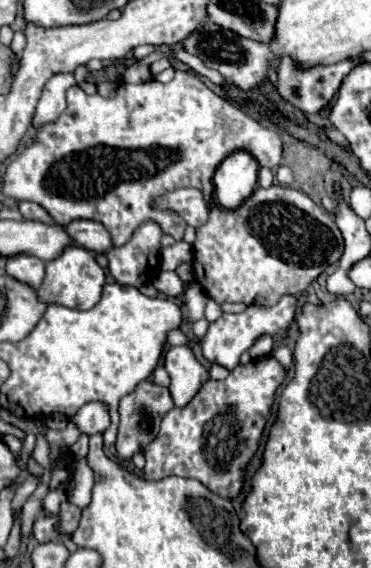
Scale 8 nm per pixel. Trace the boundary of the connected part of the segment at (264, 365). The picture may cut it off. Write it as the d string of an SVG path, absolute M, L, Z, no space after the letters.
M268 356L252 360L246 366L236 366L224 380L208 380L186 408L172 408L164 416L158 438L146 448L144 454L146 456L144 478L146 480L162 480L166 476L194 478L222 498L230 500L236 498L244 488L246 466L260 446L260 438L276 398L276 390L284 382L284 376L286 370L280 366L280 362Z

